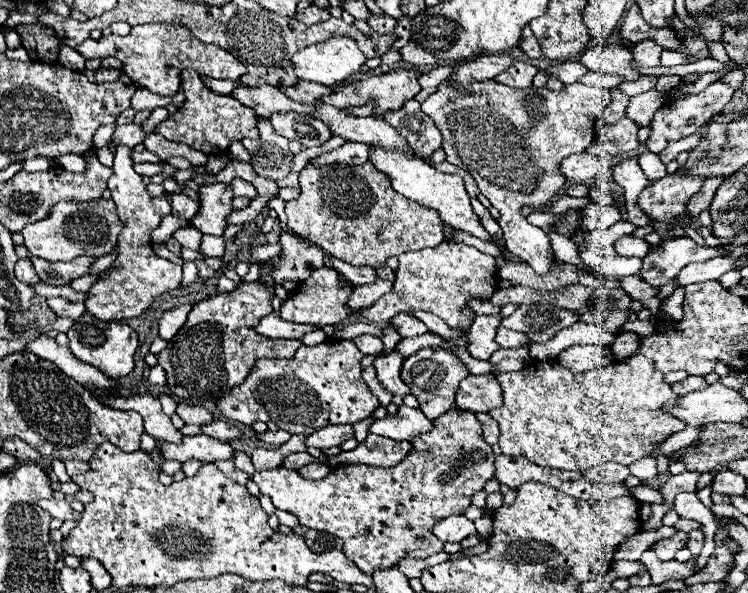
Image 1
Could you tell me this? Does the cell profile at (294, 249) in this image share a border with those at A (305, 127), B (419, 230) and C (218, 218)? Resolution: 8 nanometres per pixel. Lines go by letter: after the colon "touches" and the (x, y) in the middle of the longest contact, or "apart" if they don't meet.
A: apart
B: touches (314, 243)
C: apart

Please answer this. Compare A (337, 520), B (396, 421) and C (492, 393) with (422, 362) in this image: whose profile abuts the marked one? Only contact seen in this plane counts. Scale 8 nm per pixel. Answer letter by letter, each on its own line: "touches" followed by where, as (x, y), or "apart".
A: touches (444, 413)
B: touches (425, 415)
C: touches (458, 387)

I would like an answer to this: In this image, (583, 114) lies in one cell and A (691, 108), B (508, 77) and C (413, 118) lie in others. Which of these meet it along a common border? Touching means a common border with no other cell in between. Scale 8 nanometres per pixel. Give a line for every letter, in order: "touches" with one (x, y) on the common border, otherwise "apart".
A: apart
B: touches (510, 85)
C: touches (433, 123)

